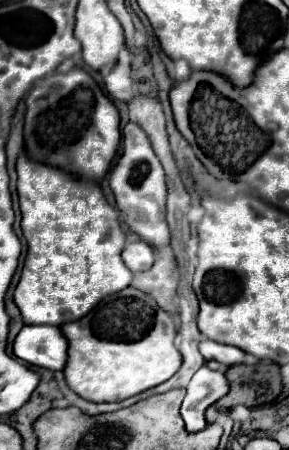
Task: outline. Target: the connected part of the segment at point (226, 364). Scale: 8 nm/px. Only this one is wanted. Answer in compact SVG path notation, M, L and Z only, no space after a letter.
M204 340L200 342L200 352L204 354L204 358L210 360L218 360L222 364L224 370L236 366L236 364L244 364L246 352L236 348L236 346L226 346L226 344L216 344L212 340Z

